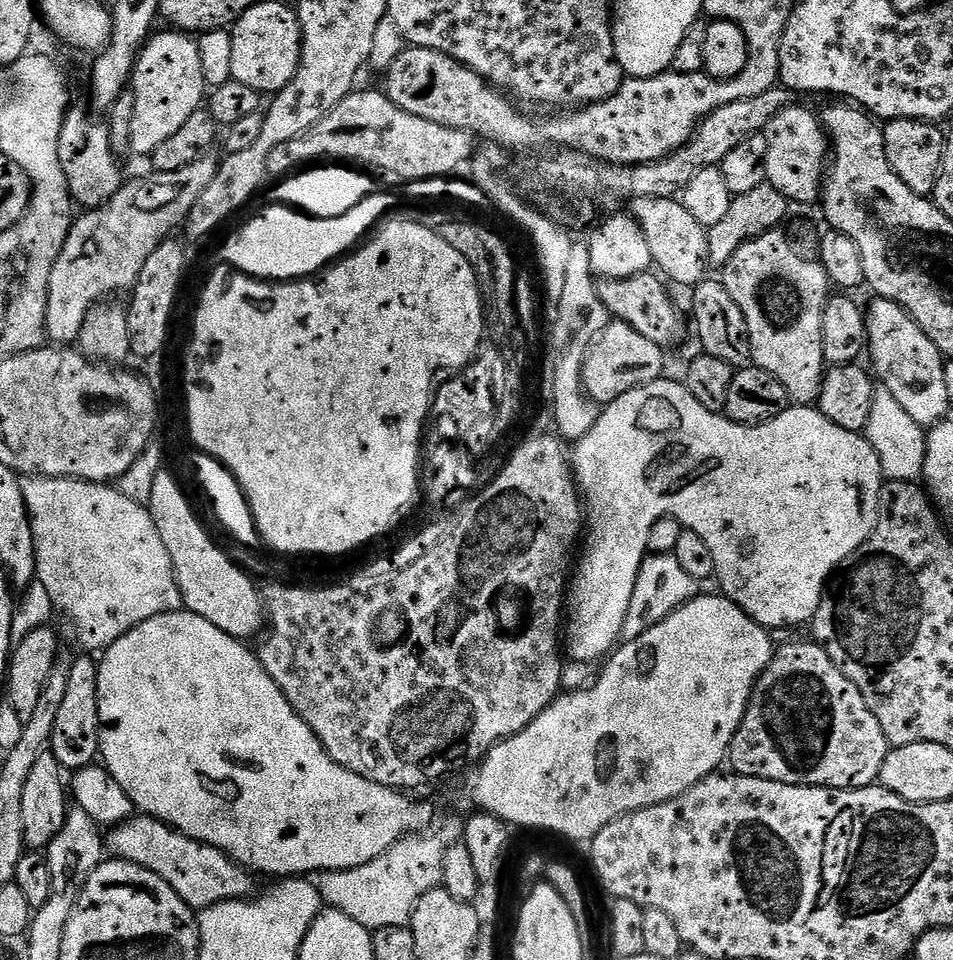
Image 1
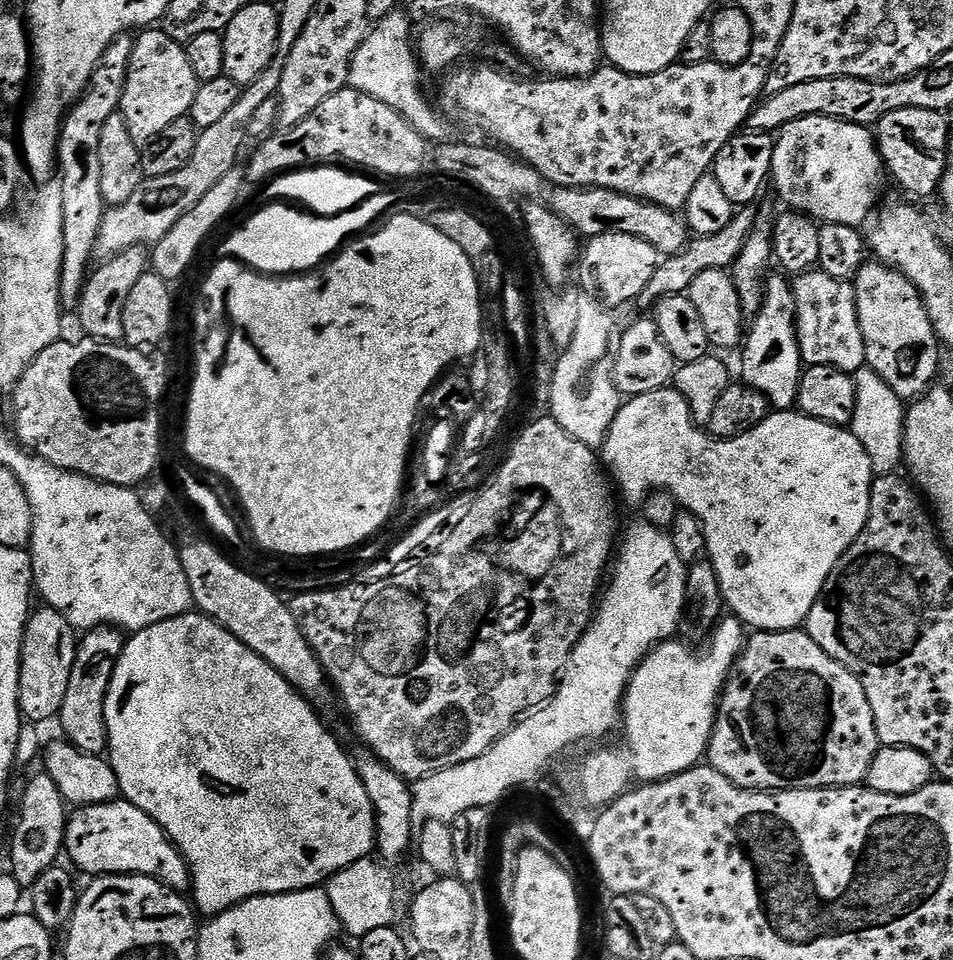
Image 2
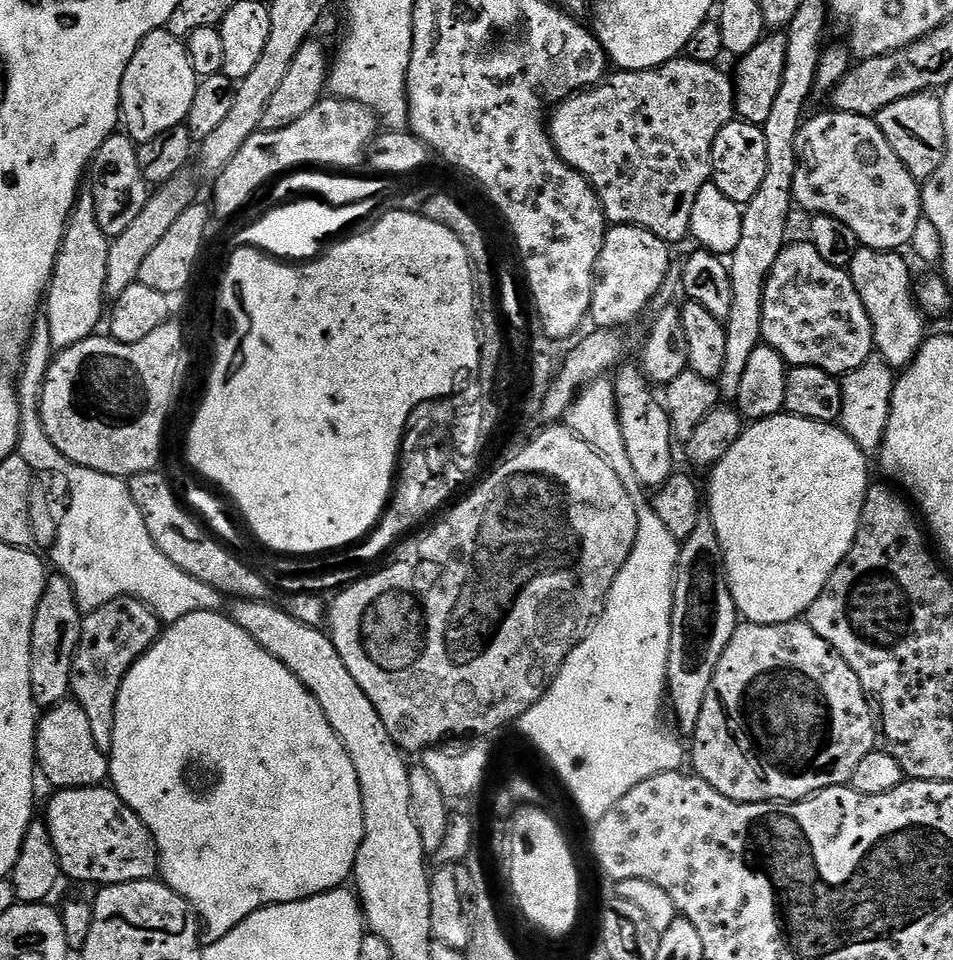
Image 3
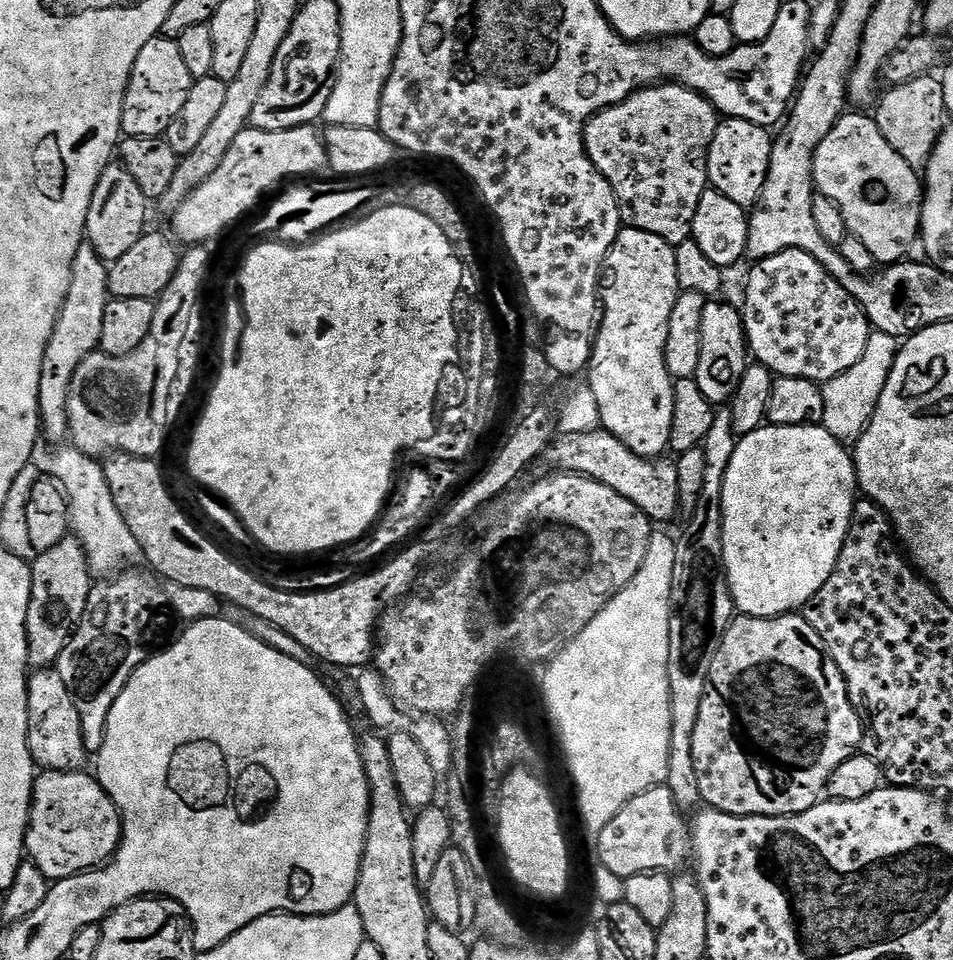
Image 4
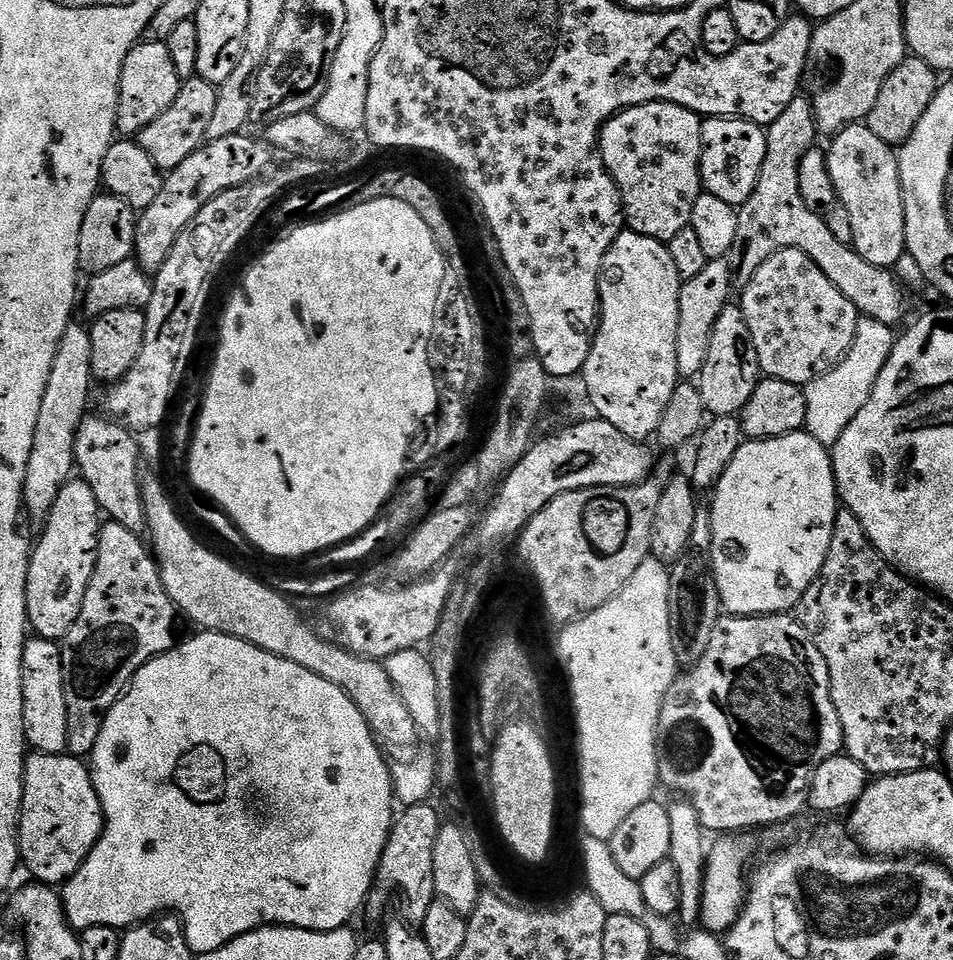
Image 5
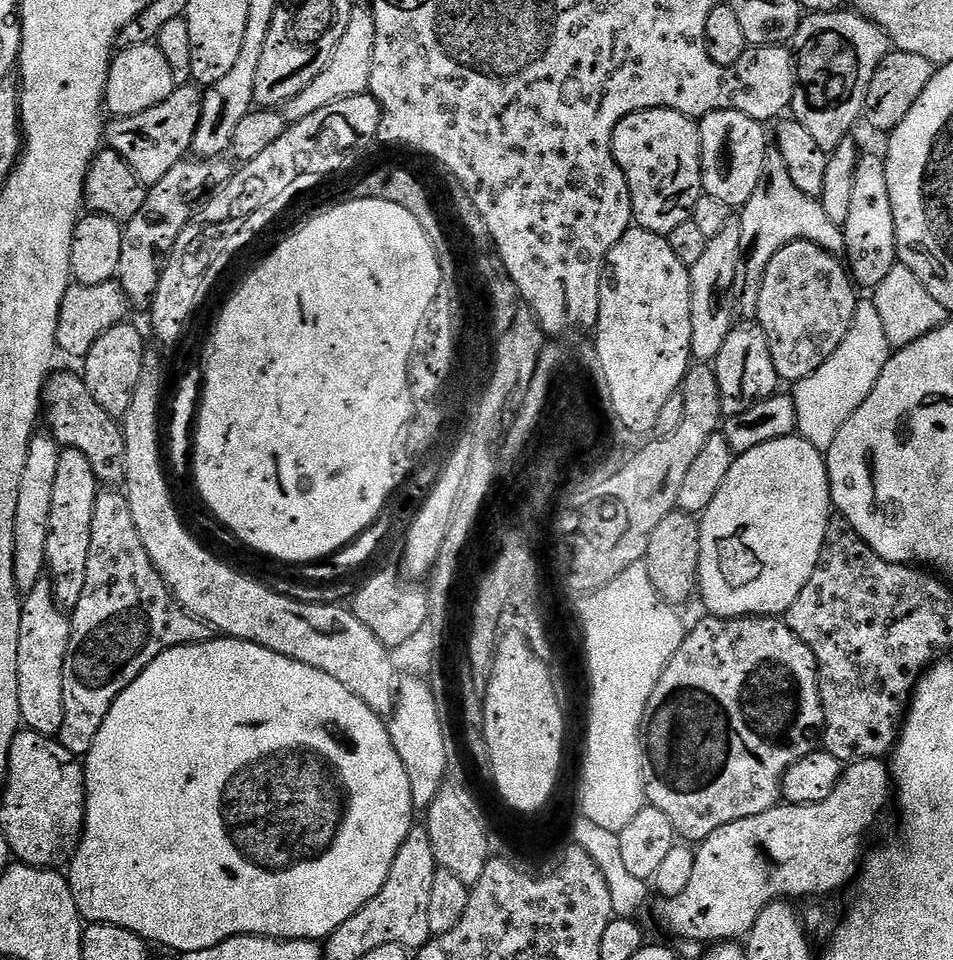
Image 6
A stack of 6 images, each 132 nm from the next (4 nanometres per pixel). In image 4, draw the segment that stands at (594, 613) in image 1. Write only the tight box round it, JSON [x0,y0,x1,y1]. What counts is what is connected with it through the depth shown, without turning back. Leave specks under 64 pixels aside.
[720,422,858,618]

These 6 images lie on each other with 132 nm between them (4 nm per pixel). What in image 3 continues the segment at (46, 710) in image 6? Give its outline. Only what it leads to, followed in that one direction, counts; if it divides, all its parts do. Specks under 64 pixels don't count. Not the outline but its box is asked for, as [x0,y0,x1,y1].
[36,704,109,789]

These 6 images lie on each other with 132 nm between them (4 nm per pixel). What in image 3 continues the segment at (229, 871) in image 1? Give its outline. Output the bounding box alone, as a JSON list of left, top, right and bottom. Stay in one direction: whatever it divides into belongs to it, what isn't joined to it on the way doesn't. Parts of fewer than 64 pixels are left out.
[46,787,157,886]

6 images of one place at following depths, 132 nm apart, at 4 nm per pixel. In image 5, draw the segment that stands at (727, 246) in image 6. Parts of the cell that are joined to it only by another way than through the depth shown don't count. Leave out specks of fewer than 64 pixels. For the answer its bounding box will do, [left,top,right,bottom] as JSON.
[678,259,733,377]

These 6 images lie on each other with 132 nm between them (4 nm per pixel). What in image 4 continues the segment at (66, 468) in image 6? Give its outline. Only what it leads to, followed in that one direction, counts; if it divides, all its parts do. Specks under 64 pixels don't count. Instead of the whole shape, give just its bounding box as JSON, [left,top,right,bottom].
[27,536,92,667]

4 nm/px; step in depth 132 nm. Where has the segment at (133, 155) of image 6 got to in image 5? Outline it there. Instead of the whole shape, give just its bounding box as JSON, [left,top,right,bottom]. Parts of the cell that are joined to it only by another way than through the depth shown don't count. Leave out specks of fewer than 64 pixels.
[138,75,218,170]

